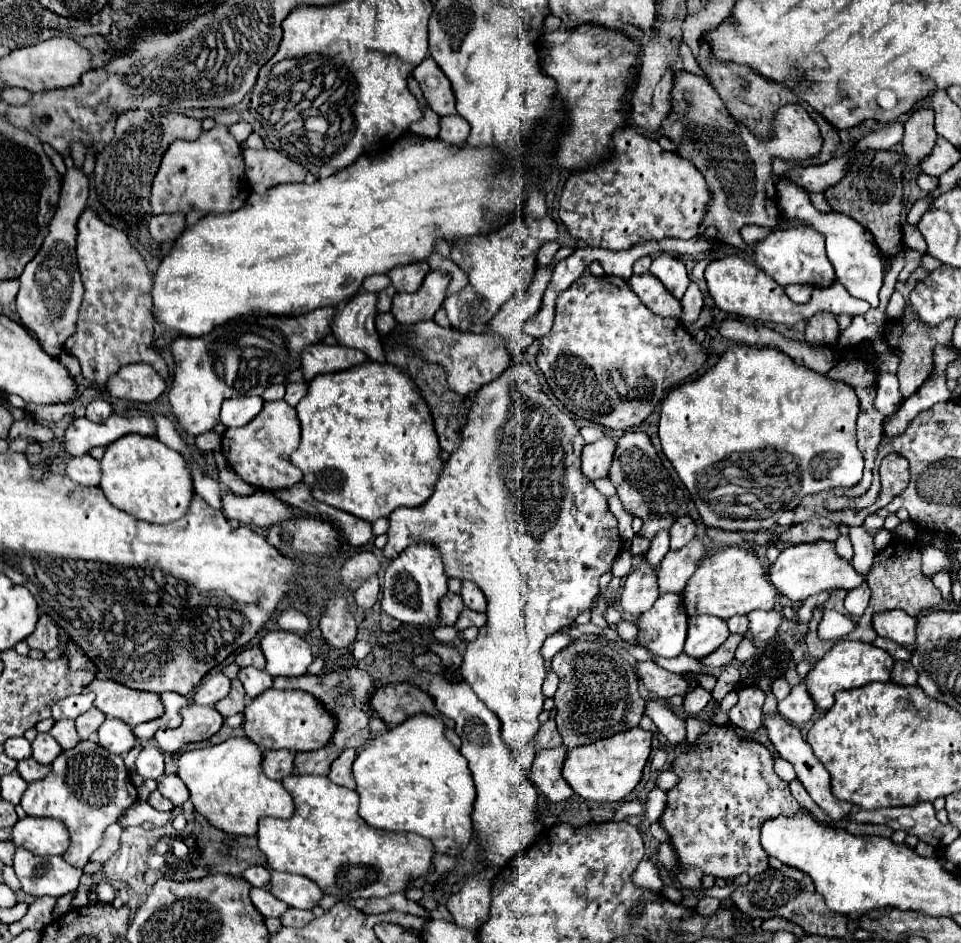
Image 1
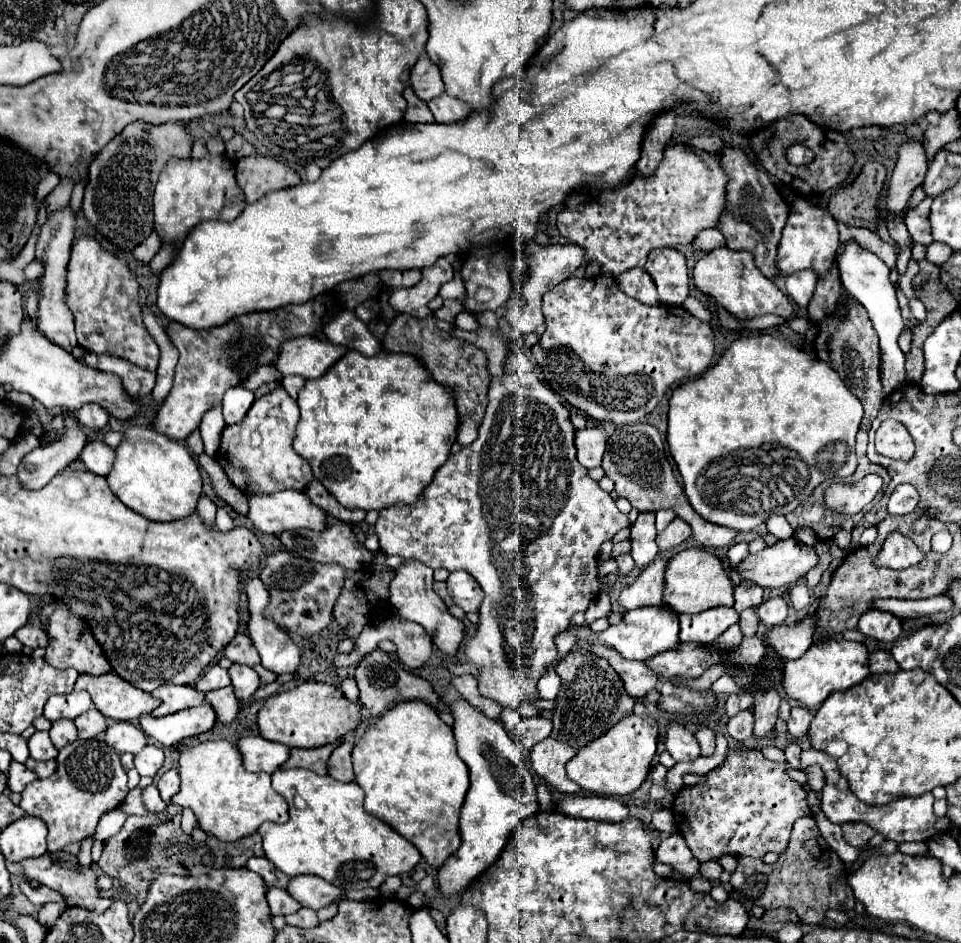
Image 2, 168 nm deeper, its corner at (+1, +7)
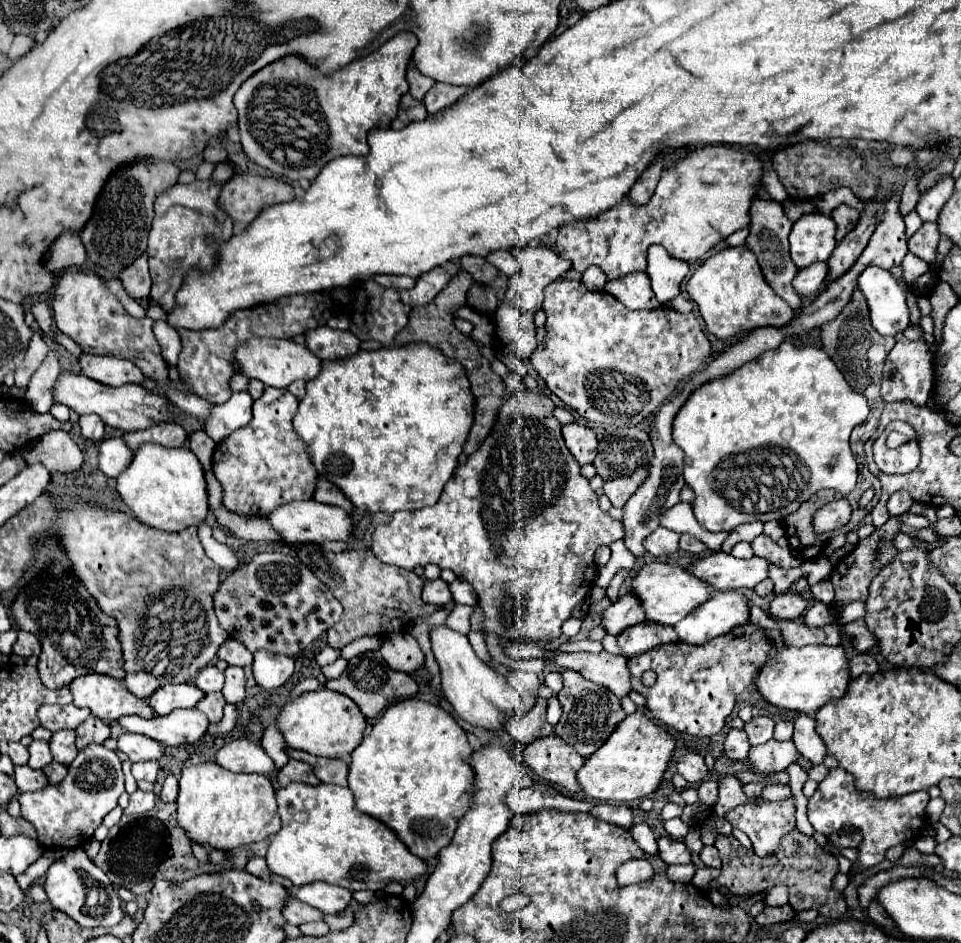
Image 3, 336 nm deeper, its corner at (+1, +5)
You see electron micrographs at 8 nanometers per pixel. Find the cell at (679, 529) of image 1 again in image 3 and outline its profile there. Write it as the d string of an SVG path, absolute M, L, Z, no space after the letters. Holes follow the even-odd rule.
M659 526L653 534L649 534L645 540L643 540L643 546L645 550L659 558L659 556L667 556L667 554L673 554L679 550L679 534Z

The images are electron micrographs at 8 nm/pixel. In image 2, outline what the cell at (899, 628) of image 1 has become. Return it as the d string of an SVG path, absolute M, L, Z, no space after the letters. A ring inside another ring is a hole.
M869 610L859 620L859 632L879 642L895 642L903 632L903 622L891 612Z

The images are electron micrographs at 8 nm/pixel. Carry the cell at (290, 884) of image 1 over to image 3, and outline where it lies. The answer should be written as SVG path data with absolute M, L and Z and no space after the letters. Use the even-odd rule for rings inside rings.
M313 882L313 884L301 886L295 896L301 902L311 904L313 908L319 908L323 914L339 914L351 902L351 890L325 884L325 882Z

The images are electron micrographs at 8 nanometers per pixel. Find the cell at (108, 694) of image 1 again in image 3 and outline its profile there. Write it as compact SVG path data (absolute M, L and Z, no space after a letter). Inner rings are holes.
M85 674L75 678L71 684L73 704L81 708L89 708L93 716L101 720L115 722L115 718L137 714L141 718L153 718L153 708L137 698L131 696L129 690L123 686L121 680L103 674Z

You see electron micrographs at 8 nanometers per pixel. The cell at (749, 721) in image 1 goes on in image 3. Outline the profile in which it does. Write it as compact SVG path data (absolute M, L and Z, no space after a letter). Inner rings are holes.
M731 728L731 732L727 734L725 738L725 744L723 744L723 752L729 760L745 760L747 758L747 752L749 752L749 742L747 742L747 734L741 732L741 730L735 730Z

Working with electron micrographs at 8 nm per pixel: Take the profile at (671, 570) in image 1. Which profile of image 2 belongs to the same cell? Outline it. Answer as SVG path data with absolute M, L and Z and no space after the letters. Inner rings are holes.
M659 556L653 564L649 564L639 578L621 592L619 604L625 610L639 608L639 606L655 606L663 604L663 572L667 568L667 560Z

